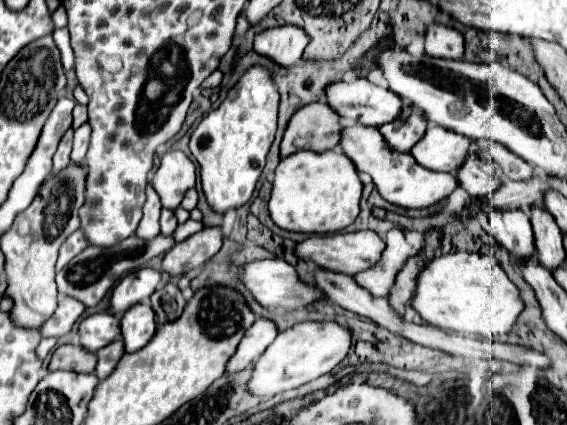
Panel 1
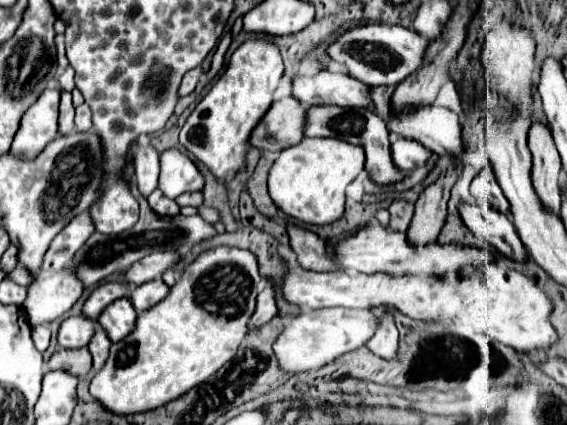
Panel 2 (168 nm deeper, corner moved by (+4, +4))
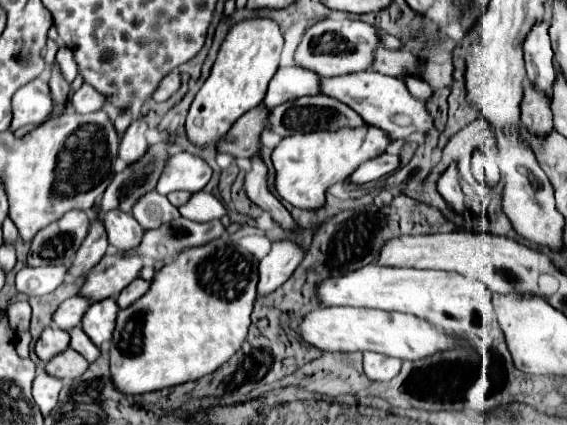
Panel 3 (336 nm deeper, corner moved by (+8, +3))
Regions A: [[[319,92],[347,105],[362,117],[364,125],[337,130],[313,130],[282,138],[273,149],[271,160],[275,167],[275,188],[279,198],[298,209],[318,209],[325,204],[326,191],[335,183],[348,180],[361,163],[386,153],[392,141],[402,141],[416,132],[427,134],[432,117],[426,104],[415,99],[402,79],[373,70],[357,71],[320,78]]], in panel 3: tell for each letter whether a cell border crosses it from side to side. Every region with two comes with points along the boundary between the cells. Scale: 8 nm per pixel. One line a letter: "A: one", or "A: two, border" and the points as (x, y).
A: two, border (364, 124), (368, 123), (379, 126), (392, 140)

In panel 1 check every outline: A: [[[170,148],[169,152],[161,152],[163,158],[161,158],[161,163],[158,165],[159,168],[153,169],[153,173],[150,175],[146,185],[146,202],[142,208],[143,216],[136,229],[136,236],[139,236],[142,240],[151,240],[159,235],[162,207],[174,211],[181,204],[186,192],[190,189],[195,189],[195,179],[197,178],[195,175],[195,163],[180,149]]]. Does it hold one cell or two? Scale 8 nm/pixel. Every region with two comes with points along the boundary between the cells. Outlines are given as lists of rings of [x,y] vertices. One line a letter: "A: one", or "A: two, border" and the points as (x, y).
A: two, border (149, 179), (151, 186), (159, 196), (162, 206)

